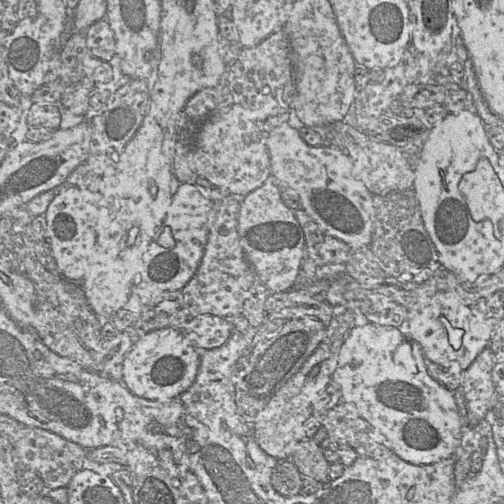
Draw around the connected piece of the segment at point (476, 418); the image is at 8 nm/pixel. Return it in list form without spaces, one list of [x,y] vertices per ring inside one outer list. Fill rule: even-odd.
[[[488,346],[463,371],[461,387],[466,399],[469,427],[486,419],[497,401],[497,393],[492,380],[494,365],[494,354]]]

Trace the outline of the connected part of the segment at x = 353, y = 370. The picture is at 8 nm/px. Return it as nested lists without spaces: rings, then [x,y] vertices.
[[[368,322],[362,326],[353,327],[340,348],[337,367],[332,375],[332,382],[336,383],[341,390],[342,401],[353,403],[361,415],[370,422],[382,435],[382,442],[402,460],[414,465],[431,465],[454,456],[455,451],[461,444],[461,438],[464,433],[464,423],[458,412],[453,392],[445,387],[441,382],[433,379],[425,363],[422,348],[420,344],[414,341],[408,335],[400,331],[398,327],[380,326]]]

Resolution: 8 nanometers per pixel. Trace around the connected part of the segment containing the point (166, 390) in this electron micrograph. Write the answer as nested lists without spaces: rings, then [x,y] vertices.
[[[186,309],[169,315],[169,327],[146,333],[136,340],[123,361],[122,383],[138,397],[152,401],[170,401],[187,391],[200,368],[200,354],[180,331],[193,318]]]

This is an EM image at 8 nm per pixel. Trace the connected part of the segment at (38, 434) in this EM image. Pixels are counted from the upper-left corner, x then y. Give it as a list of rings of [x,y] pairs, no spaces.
[[[29,428],[26,435],[14,442],[14,457],[18,463],[38,473],[45,489],[67,487],[74,475],[83,469],[88,450],[58,434],[41,428]]]

